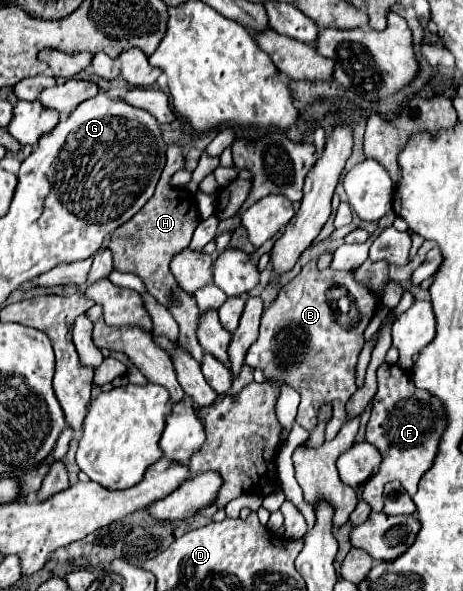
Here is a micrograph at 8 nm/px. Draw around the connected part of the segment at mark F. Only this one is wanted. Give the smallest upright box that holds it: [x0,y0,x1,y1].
[363,363,447,511]

